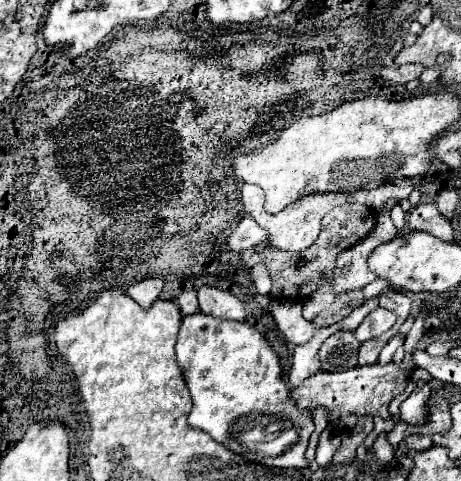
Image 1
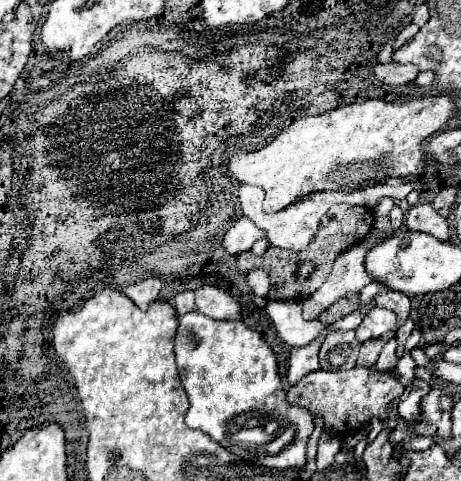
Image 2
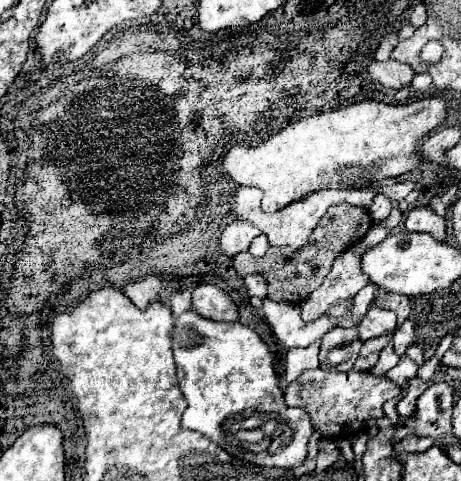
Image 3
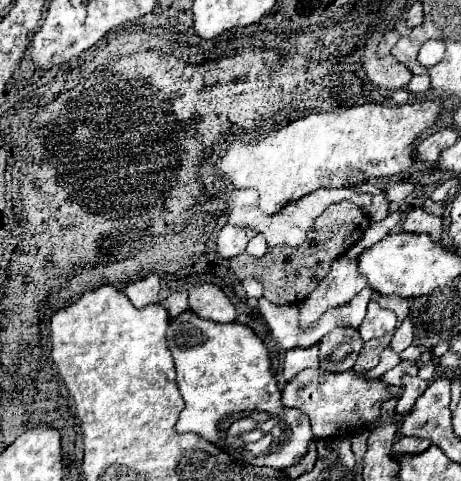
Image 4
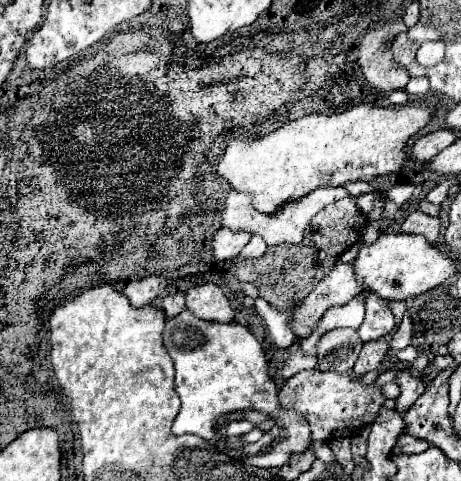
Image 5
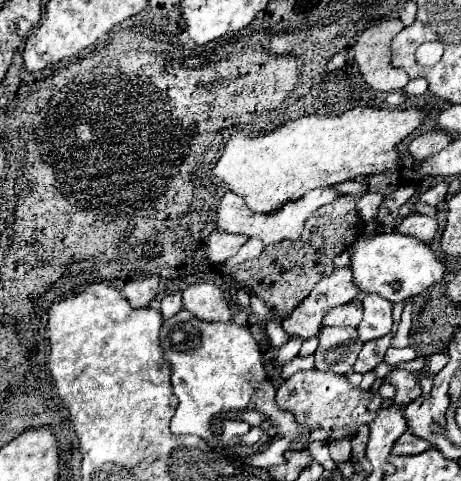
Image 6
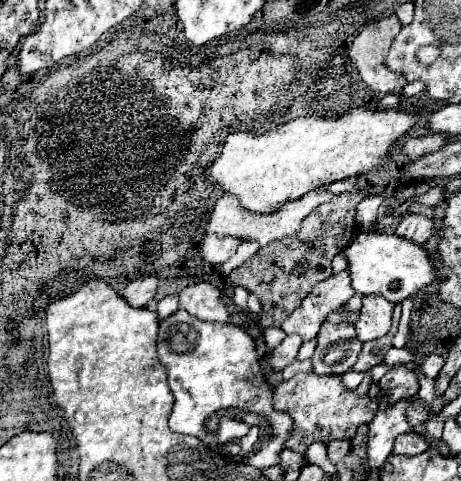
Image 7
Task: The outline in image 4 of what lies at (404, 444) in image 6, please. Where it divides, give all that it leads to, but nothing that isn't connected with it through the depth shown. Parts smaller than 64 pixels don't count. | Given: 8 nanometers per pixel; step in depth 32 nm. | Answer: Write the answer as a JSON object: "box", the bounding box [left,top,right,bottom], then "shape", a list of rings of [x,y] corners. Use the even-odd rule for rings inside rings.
{"box":[394,436,432,454],"shape":[[[402,436],[394,444],[394,454],[420,454],[430,444],[432,444],[430,440],[422,440],[422,438],[414,438],[414,436]]]}

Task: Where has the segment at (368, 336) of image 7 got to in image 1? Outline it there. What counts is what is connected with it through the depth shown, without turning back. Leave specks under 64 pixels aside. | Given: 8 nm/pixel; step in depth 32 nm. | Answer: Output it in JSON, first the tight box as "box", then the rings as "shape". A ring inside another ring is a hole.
{"box":[354,308,396,342],"shape":[[[376,308],[372,310],[364,322],[354,330],[356,334],[356,340],[358,342],[364,342],[364,340],[370,340],[370,338],[376,338],[380,334],[384,334],[386,330],[390,330],[396,322],[396,314],[392,310],[384,310],[384,308]]]}

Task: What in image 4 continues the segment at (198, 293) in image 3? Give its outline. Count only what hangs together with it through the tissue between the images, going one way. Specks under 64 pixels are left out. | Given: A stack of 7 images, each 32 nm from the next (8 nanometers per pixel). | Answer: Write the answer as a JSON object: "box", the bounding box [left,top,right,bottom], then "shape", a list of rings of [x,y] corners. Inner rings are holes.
{"box":[188,284,236,322],"shape":[[[204,284],[198,288],[192,288],[188,294],[188,306],[190,310],[212,322],[234,322],[236,310],[228,296],[216,286],[216,284]]]}

